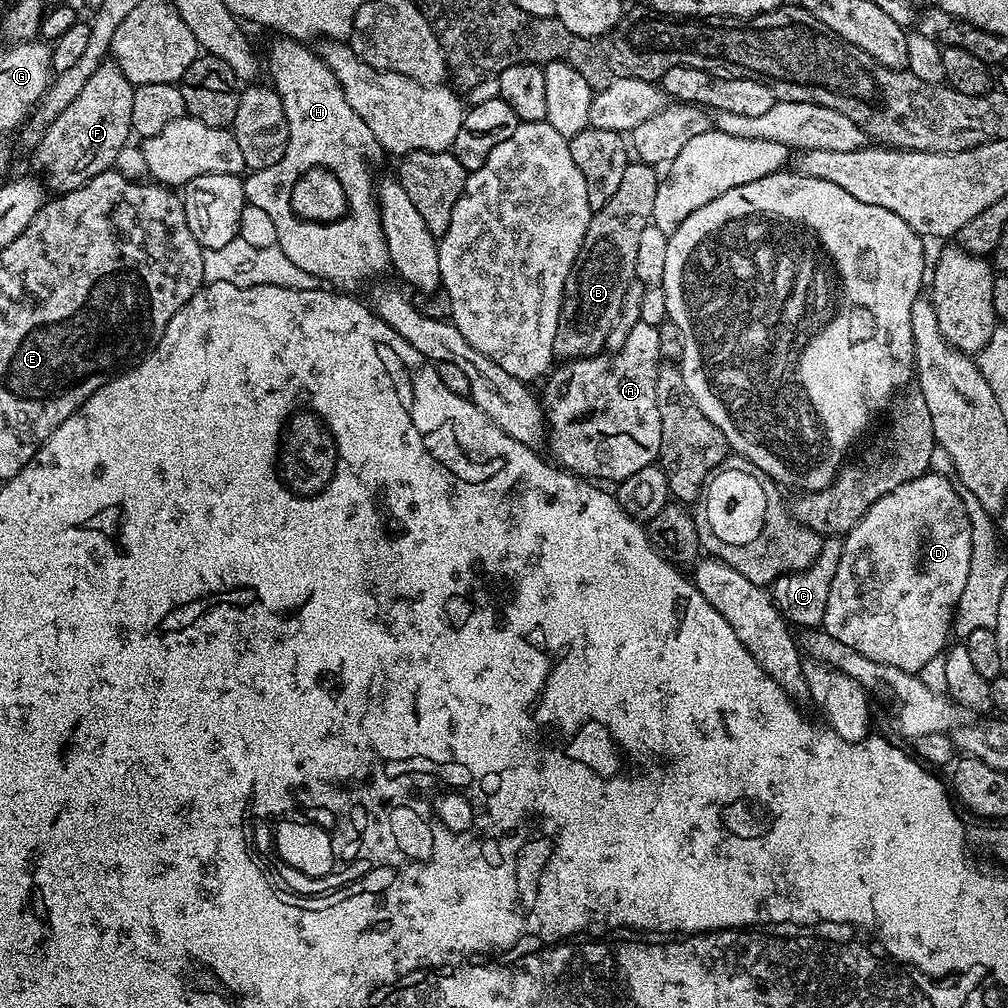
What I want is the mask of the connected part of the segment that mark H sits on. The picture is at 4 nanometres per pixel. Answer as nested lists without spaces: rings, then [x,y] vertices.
[[[276,38],[276,41],[272,44],[272,49],[268,52],[268,68],[272,71],[273,80],[271,80],[271,83],[274,85],[276,93],[282,98],[282,110],[286,110],[288,141],[286,142],[286,150],[282,154],[282,158],[278,162],[274,162],[274,166],[266,166],[257,172],[249,171],[243,177],[244,199],[247,203],[258,206],[261,210],[266,210],[266,214],[270,214],[270,218],[274,221],[274,226],[278,230],[276,243],[286,254],[286,258],[290,258],[290,262],[294,262],[294,266],[298,266],[298,270],[306,270],[306,274],[314,274],[325,285],[352,294],[357,291],[355,288],[362,287],[367,280],[373,279],[372,281],[375,281],[380,278],[375,278],[375,276],[382,275],[384,271],[389,271],[390,268],[386,238],[382,234],[382,226],[380,225],[378,196],[374,191],[374,180],[372,184],[372,176],[368,173],[368,159],[375,152],[378,152],[378,145],[374,134],[370,130],[370,126],[366,126],[366,122],[362,122],[362,118],[358,118],[358,114],[354,114],[354,106],[350,106],[350,102],[346,102],[342,86],[338,82],[336,75],[330,70],[330,66],[326,66],[319,55],[313,49],[311,52],[308,47],[307,43],[299,40]]]

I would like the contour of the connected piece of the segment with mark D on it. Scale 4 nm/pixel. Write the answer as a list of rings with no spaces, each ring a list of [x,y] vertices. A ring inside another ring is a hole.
[[[929,470],[910,482],[902,482],[902,486],[878,498],[878,502],[874,502],[874,506],[866,510],[864,517],[843,537],[842,562],[838,562],[838,574],[834,574],[834,582],[830,582],[830,599],[826,601],[826,618],[822,625],[823,631],[838,638],[838,642],[843,642],[845,646],[858,650],[858,654],[866,654],[866,658],[874,658],[874,662],[886,662],[886,666],[898,666],[898,670],[917,674],[922,670],[922,666],[926,666],[926,662],[930,662],[930,658],[941,655],[945,651],[949,643],[948,632],[950,636],[954,628],[958,598],[962,598],[966,578],[970,575],[970,554],[974,543],[972,520],[968,517],[971,516],[970,510],[957,494],[956,484],[948,479],[947,475]]]

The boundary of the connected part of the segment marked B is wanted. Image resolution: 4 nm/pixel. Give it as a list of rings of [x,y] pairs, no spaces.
[[[629,162],[618,190],[598,210],[592,214],[584,245],[580,248],[580,256],[576,266],[568,276],[562,298],[562,310],[558,314],[558,334],[554,334],[554,357],[561,361],[577,360],[587,356],[599,356],[605,351],[606,334],[610,334],[610,326],[618,322],[618,310],[622,310],[622,298],[633,287],[636,280],[634,262],[638,259],[638,238],[642,230],[652,223],[654,210],[654,194],[658,194],[661,177],[656,176],[657,169],[650,164]]]

